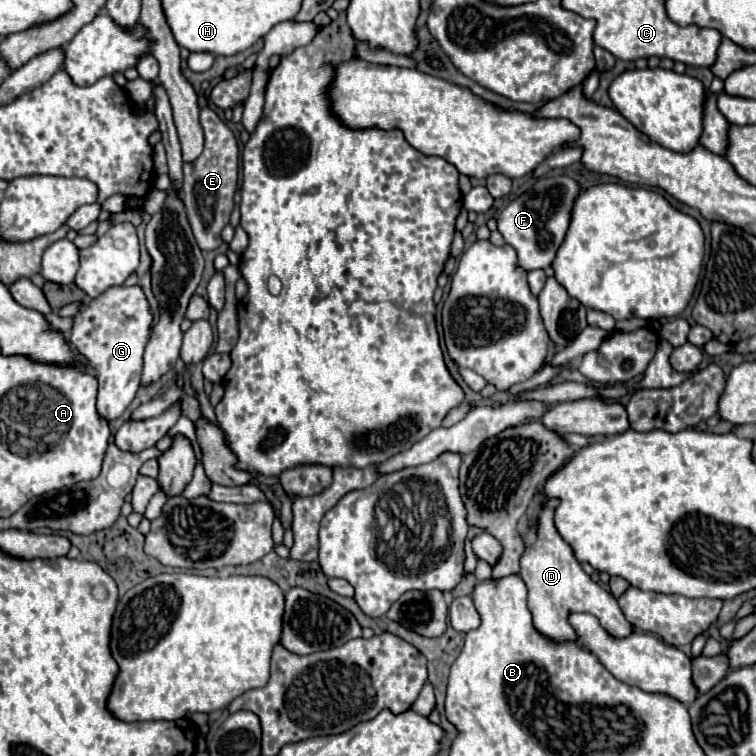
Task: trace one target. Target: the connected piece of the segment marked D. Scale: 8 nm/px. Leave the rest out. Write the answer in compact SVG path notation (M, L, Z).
M546 498L538 510L536 516L536 540L524 548L524 554L520 558L520 578L528 586L528 608L534 616L534 626L540 630L544 636L564 642L564 640L574 640L576 642L576 632L568 624L568 614L570 612L588 612L594 614L600 624L616 638L624 638L632 632L630 622L624 618L616 598L598 586L580 566L576 560L572 548L562 540L554 526L554 510L558 506L558 498Z

